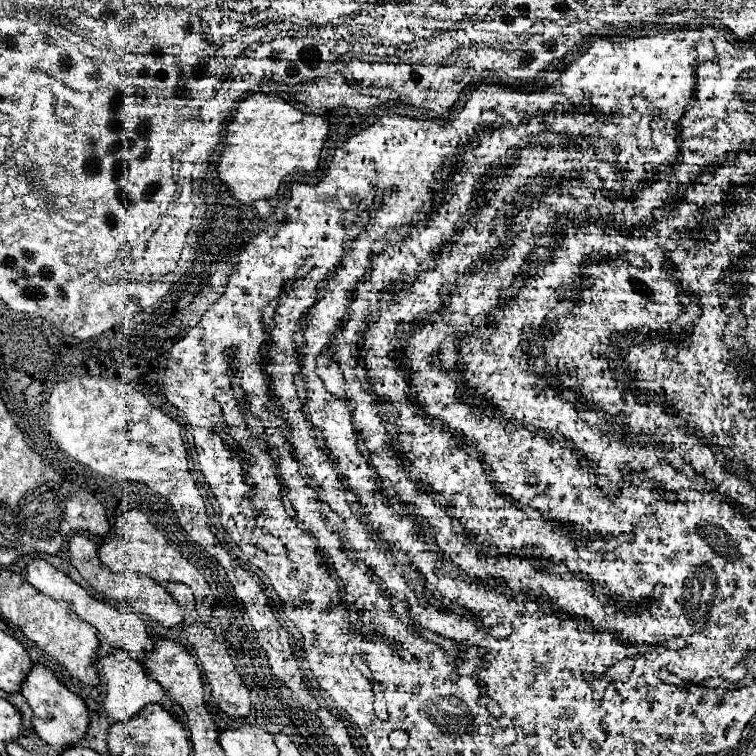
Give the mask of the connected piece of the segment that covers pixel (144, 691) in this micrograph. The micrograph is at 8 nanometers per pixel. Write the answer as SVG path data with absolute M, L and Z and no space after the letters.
M107 655L107 657L97 659L97 671L99 671L101 681L105 685L103 707L105 707L107 715L113 721L127 721L127 719L131 719L133 715L137 715L149 703L157 703L157 705L165 707L169 713L175 715L175 701L163 695L163 687L157 681L151 681L145 675L145 669L143 669L143 665L137 659L133 659L129 655L121 655L121 657Z

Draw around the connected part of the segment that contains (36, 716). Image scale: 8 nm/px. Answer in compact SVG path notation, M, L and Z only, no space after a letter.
M35 665L31 673L27 675L21 695L27 699L29 707L33 709L33 731L53 749L59 747L73 747L77 741L81 741L87 735L91 715L87 711L87 705L83 699L75 693L71 693L63 683L57 681L53 671L49 671L43 665Z

